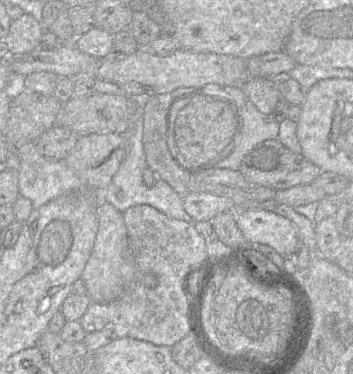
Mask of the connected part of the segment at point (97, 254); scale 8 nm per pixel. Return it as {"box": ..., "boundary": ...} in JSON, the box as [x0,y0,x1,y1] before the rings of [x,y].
{"box":[82,201,135,303],"boundary":[[[107,201],[98,205],[96,241],[82,276],[91,302],[109,303],[120,297],[129,282],[135,279],[135,267],[130,264],[130,248],[123,213]]]}

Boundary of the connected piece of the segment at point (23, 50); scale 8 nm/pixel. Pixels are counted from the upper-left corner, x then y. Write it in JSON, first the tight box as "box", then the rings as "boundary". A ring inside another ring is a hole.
{"box":[5,13,42,56],"boundary":[[[24,13],[11,20],[8,34],[5,37],[9,53],[20,56],[40,47],[42,23],[32,15]]]}

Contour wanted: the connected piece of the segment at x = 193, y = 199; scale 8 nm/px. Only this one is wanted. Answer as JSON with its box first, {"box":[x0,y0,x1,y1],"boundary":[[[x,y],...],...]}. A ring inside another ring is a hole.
{"box":[183,192,234,222],"boundary":[[[193,192],[183,196],[185,211],[193,222],[211,221],[216,215],[234,210],[231,198],[208,192]]]}

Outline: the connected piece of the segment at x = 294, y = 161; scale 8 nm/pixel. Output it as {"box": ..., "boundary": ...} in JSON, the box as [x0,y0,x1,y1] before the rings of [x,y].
{"box":[239,139,322,190],"boundary":[[[278,139],[265,140],[256,145],[242,160],[239,171],[251,185],[266,186],[274,190],[310,184],[322,170],[305,158],[285,147]]]}

